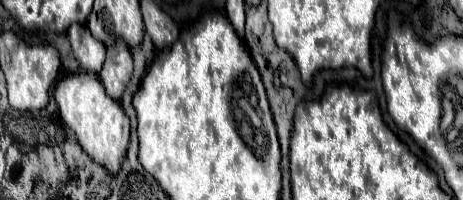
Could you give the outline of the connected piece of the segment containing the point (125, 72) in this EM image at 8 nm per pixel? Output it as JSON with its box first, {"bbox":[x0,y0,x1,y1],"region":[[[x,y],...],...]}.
{"bbox":[99,41,133,101],"region":[[[123,41],[107,47],[107,61],[99,73],[99,79],[111,99],[115,101],[121,99],[125,87],[131,81],[131,73],[133,73],[133,61],[129,47]]]}

